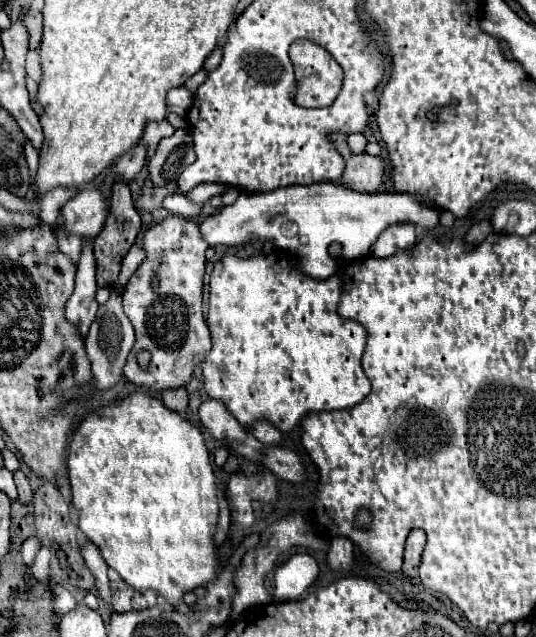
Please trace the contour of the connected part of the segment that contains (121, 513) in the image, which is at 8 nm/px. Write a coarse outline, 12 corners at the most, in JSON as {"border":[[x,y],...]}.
{"border":[[146,391],[68,447],[80,529],[138,593],[210,583],[202,433]]}

